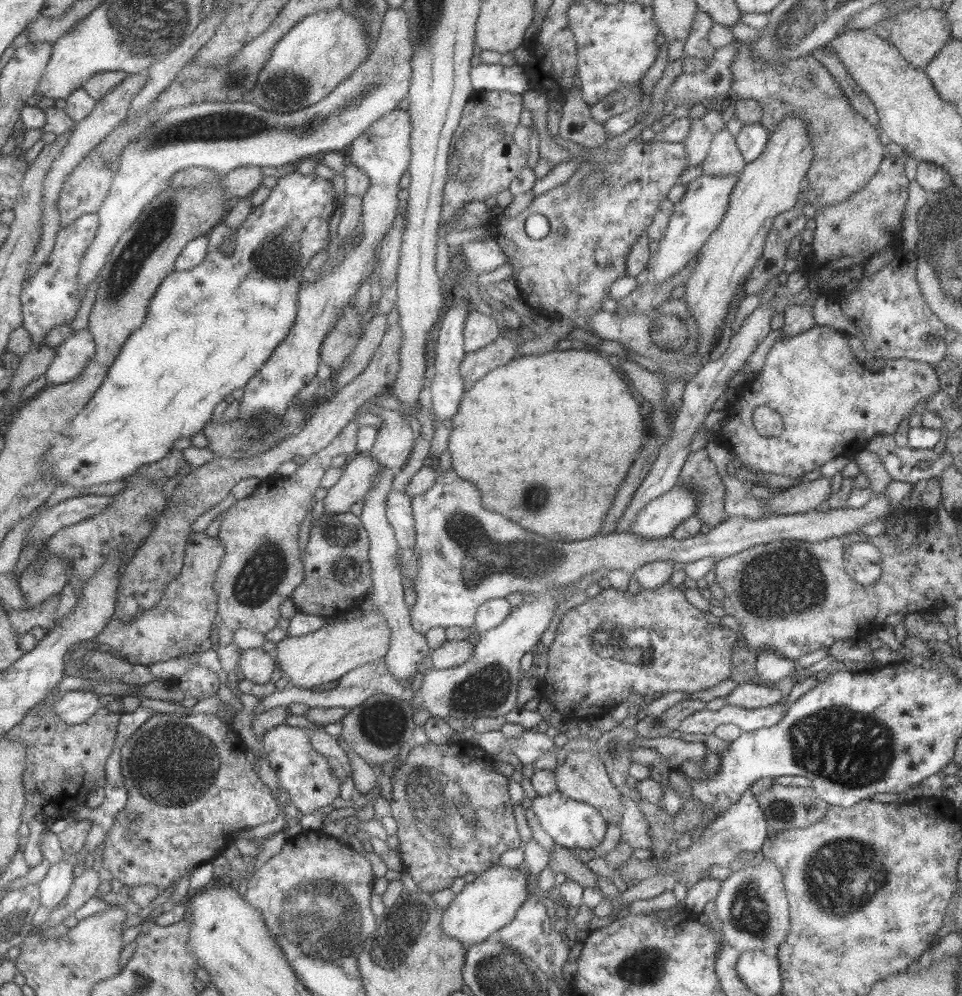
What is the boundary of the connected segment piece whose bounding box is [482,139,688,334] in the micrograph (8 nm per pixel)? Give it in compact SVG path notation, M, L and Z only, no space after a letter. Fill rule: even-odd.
M633 140L627 142L621 149L618 150L616 154L616 159L613 159L611 162L607 161L597 161L595 164L595 170L602 171L604 174L604 181L600 188L593 193L586 194L582 193L580 188L582 185L579 185L580 180L583 178L583 164L579 162L579 167L571 174L569 178L567 178L566 182L559 184L556 188L541 194L540 196L535 196L531 203L523 209L516 217L509 217L509 219L502 216L497 216L494 219L491 218L489 223L484 226L482 229L485 230L485 238L491 239L493 242L496 242L499 245L499 248L505 253L507 257L508 263L511 265L511 278L515 281L515 286L519 288L520 296L519 298L532 310L535 311L545 318L551 320L551 322L556 318L559 319L561 317L568 318L574 324L576 328L581 328L586 331L590 331L593 334L593 330L590 328L590 324L588 323L588 316L599 312L601 309L602 301L609 298L609 288L611 288L611 284L617 280L617 278L623 278L626 273L625 269L625 259L629 249L631 248L631 244L633 244L634 240L637 240L637 236L643 232L647 227L650 226L652 220L654 219L655 213L657 212L659 203L663 200L667 199L667 193L671 187L674 186L675 183L678 182L678 178L682 173L682 170L685 170L685 167L688 166L688 160L686 157L686 152L684 149L683 143L678 142L663 142L661 140L642 140L640 143L635 143ZM531 213L539 213L547 218L549 223L549 232L545 238L541 238L539 240L533 240L529 238L525 234L524 231L524 222L525 219ZM558 228L564 228L564 235L560 235L558 233Z

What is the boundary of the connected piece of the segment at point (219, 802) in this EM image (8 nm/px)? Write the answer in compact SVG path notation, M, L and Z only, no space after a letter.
M169 714L149 717L136 731L129 737L129 740L120 750L120 773L123 777L124 792L127 793L127 800L121 813L115 814L113 824L104 836L104 847L102 849L101 865L103 869L109 871L123 887L131 888L133 886L155 886L157 894L161 894L170 883L179 882L180 878L193 871L199 863L209 859L214 859L236 837L238 832L249 827L259 826L264 822L271 822L277 816L281 804L275 797L275 794L257 777L250 764L246 761L246 746L239 746L239 740L235 730L226 728L221 724L218 715L214 714Z

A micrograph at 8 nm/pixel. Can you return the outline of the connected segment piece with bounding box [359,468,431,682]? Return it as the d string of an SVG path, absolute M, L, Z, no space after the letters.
M387 468L379 469L379 473L375 475L374 485L368 488L367 494L363 498L364 505L359 518L369 540L368 559L373 592L371 602L373 608L377 607L384 614L390 628L390 643L383 658L385 667L387 667L387 673L395 681L405 680L407 682L407 678L413 677L415 671L422 670L431 650L427 647L424 634L413 630L410 625L410 612L404 601L400 570L396 565L395 553L398 546L385 516L384 502L388 490L392 488L391 483L395 473L394 470Z

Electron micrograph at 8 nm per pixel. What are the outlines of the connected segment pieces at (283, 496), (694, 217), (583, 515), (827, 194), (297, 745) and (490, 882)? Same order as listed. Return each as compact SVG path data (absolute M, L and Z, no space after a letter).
M355 417L345 426L333 441L323 450L309 456L304 464L297 467L290 477L272 476L259 480L256 489L247 497L236 500L227 510L220 514L217 541L223 545L224 553L218 564L212 580L213 592L217 595L216 607L223 625L232 631L237 629L253 629L265 633L277 626L279 620L279 604L289 599L290 594L301 584L304 568L299 558L299 542L297 542L299 527L307 509L314 499L314 492L320 487L320 480L327 469L331 467L331 460L341 454L355 452L356 433L358 430Z
M701 175L688 182L685 186L685 193L673 202L673 212L671 213L666 231L658 240L658 250L649 257L646 262L646 269L649 272L649 280L663 282L679 272L689 260L691 260L698 250L705 244L709 235L717 228L725 214L729 195L735 187L738 175Z
M555 349L545 354L525 354L515 357L484 374L481 380L472 383L471 387L464 392L455 416L451 418L447 451L451 452L451 466L453 466L455 474L463 480L473 482L479 488L485 510L499 512L505 518L517 522L521 528L535 532L535 534L554 542L572 542L585 540L599 534L601 520L605 518L605 512L609 510L609 506L613 502L615 490L617 490L619 482L625 478L633 456L641 448L643 432L645 432L645 426L643 426L643 418L639 414L639 404L631 396L629 386L623 382L623 378L609 366L605 356L586 349Z
M737 42L737 56L731 60L730 73L732 78L729 94L734 98L753 99L762 108L761 123L768 134L776 127L776 124L789 115L797 115L805 124L814 155L807 169L801 194L804 203L810 203L813 208L826 207L849 198L851 194L859 191L879 168L881 159L886 155L878 130L864 119L851 105L844 93L839 88L829 71L810 55L799 57L791 62L779 62L779 64L765 64L751 58L749 46Z
M283 723L263 733L259 740L263 744L264 756L276 770L278 784L289 794L289 802L303 815L327 806L337 798L341 782L331 774L328 762L312 750L307 729Z
M494 865L488 870L480 872L477 878L454 896L452 902L443 911L439 930L445 937L455 938L468 949L473 944L483 942L493 932L499 932L500 928L511 923L515 912L527 900L528 874L522 868L505 868Z

